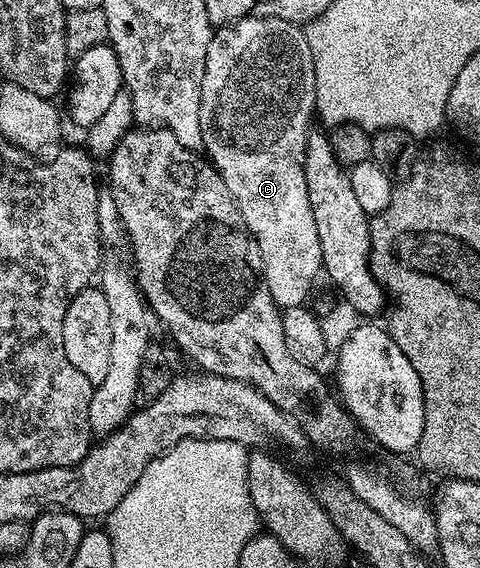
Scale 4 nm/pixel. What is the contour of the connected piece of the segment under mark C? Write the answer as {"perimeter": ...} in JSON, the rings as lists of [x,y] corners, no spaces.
{"perimeter":[[[243,17],[231,25],[218,26],[212,32],[209,43],[209,55],[205,55],[205,79],[201,79],[201,135],[203,136],[203,149],[215,170],[225,179],[225,187],[229,187],[229,195],[233,195],[236,207],[241,211],[241,219],[247,224],[255,237],[257,247],[261,251],[263,260],[263,274],[265,283],[269,287],[269,295],[273,295],[273,303],[279,305],[280,310],[297,307],[304,304],[311,293],[311,284],[315,276],[320,276],[323,267],[321,255],[321,239],[317,239],[317,223],[313,223],[313,207],[309,207],[309,190],[305,187],[305,147],[307,137],[313,132],[311,117],[316,116],[315,111],[315,64],[313,51],[309,51],[309,39],[300,26],[285,23],[285,19],[272,17]]]}

